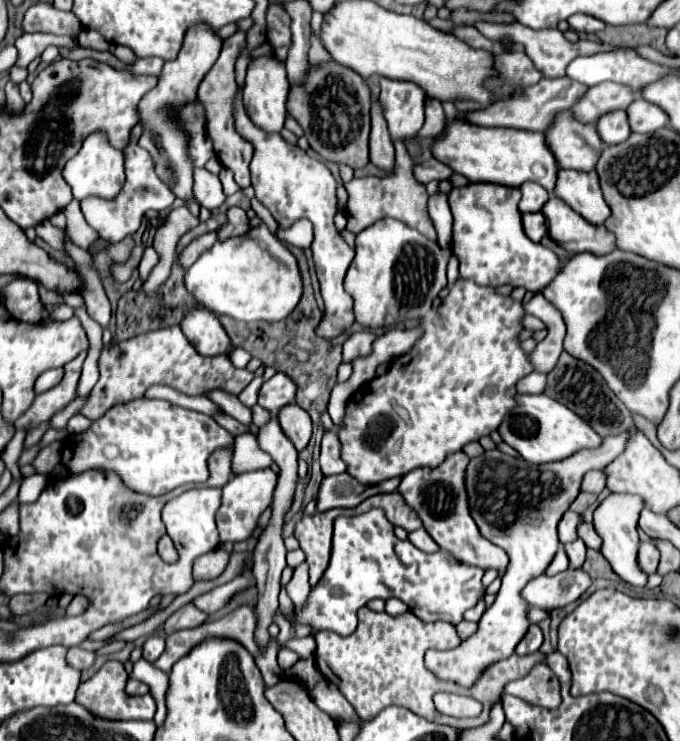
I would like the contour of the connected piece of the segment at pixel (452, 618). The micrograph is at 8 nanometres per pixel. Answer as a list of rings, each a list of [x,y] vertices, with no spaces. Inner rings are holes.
[[[374,508],[366,514],[358,516],[340,516],[334,522],[334,538],[332,538],[332,558],[330,566],[324,572],[322,580],[316,588],[312,588],[308,604],[302,612],[296,612],[296,620],[300,624],[310,624],[314,632],[318,630],[330,630],[336,634],[352,634],[356,628],[356,612],[366,606],[374,598],[398,598],[402,600],[412,614],[416,614],[422,622],[434,622],[434,620],[446,620],[452,624],[458,624],[462,620],[462,614],[468,608],[474,608],[478,600],[484,596],[486,588],[482,586],[482,568],[474,568],[468,564],[458,562],[450,552],[438,550],[434,554],[422,552],[412,542],[398,540],[394,534],[394,526],[388,522],[384,512],[380,508]]]

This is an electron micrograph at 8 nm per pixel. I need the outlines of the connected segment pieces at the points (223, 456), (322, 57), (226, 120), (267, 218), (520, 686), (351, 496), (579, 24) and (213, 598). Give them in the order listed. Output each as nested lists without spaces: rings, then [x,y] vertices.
[[[216,452],[210,458],[210,478],[202,486],[218,486],[222,488],[230,480],[230,464],[232,464],[232,452]]]
[[[312,34],[312,48],[310,48],[310,64],[314,64],[314,66],[322,66],[324,62],[330,62],[332,58],[330,58],[330,54],[328,54],[328,50],[322,46],[322,42]]]
[[[236,32],[230,38],[226,38],[220,58],[204,76],[204,106],[208,112],[208,132],[210,132],[210,138],[214,140],[214,152],[218,156],[218,160],[222,162],[222,166],[226,166],[228,170],[234,172],[234,180],[238,182],[240,188],[250,186],[248,166],[252,160],[252,144],[248,140],[244,140],[236,132],[236,126],[234,126],[234,100],[238,94],[238,84],[234,78],[234,64],[236,64],[238,52],[242,52],[244,46],[246,46],[246,32]]]
[[[255,197],[251,199],[251,208],[256,212],[256,215],[268,226],[272,233],[276,233],[278,224],[274,220],[269,210],[264,207]]]
[[[536,664],[524,678],[508,682],[504,686],[504,692],[520,696],[522,700],[544,708],[558,708],[562,702],[558,678],[546,664]]]
[[[346,472],[336,476],[326,476],[318,492],[316,508],[318,512],[326,512],[330,508],[356,508],[360,502],[364,502],[366,498],[378,492],[394,492],[398,484],[400,484],[400,478],[390,478],[374,486],[364,486]]]
[[[574,14],[568,18],[568,24],[572,30],[576,32],[600,32],[606,28],[606,24],[594,16],[586,16],[586,14]]]
[[[236,576],[236,578],[230,580],[228,584],[222,584],[222,586],[218,586],[218,588],[214,588],[214,590],[210,590],[210,592],[206,592],[206,594],[194,598],[192,604],[194,604],[198,610],[202,610],[202,612],[212,614],[212,612],[220,610],[220,608],[230,600],[232,594],[236,594],[238,590],[242,590],[242,588],[246,588],[246,586],[250,586],[250,584],[254,584],[254,580],[248,580],[246,576]]]

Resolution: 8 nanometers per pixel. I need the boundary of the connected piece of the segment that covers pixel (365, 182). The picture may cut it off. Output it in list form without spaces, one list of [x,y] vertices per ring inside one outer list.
[[[402,140],[394,142],[396,148],[396,170],[392,176],[384,176],[384,178],[374,178],[374,176],[366,176],[366,178],[354,178],[350,180],[346,186],[348,190],[348,208],[346,208],[346,218],[348,218],[348,230],[352,230],[354,234],[362,232],[364,228],[368,228],[370,224],[382,220],[382,218],[396,218],[404,224],[408,224],[410,228],[420,230],[426,238],[436,240],[436,230],[432,226],[432,220],[428,216],[428,194],[426,188],[422,186],[422,182],[418,182],[414,178],[414,162],[406,152],[406,146]]]

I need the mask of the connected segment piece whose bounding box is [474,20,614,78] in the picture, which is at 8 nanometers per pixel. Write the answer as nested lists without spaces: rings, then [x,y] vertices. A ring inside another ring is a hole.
[[[478,20],[474,26],[476,26],[478,32],[482,32],[490,40],[512,40],[512,42],[524,44],[526,54],[534,60],[534,66],[538,68],[538,72],[544,78],[560,78],[560,76],[564,76],[564,70],[566,70],[568,62],[574,60],[580,54],[596,54],[596,52],[604,52],[604,50],[612,50],[614,48],[614,46],[600,44],[600,42],[590,42],[590,40],[578,40],[576,44],[572,44],[572,42],[568,42],[562,36],[560,30],[532,30],[532,28],[522,26],[518,22],[512,22],[512,24],[496,24],[496,22]]]

